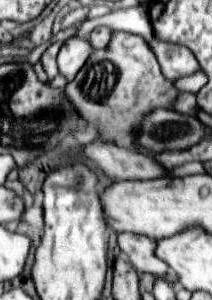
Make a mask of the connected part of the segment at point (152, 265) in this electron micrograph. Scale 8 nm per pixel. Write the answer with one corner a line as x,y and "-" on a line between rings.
125,232
125,234
117,236
117,244
139,274
165,276
169,272
169,266
153,254
155,242
149,240
147,236

